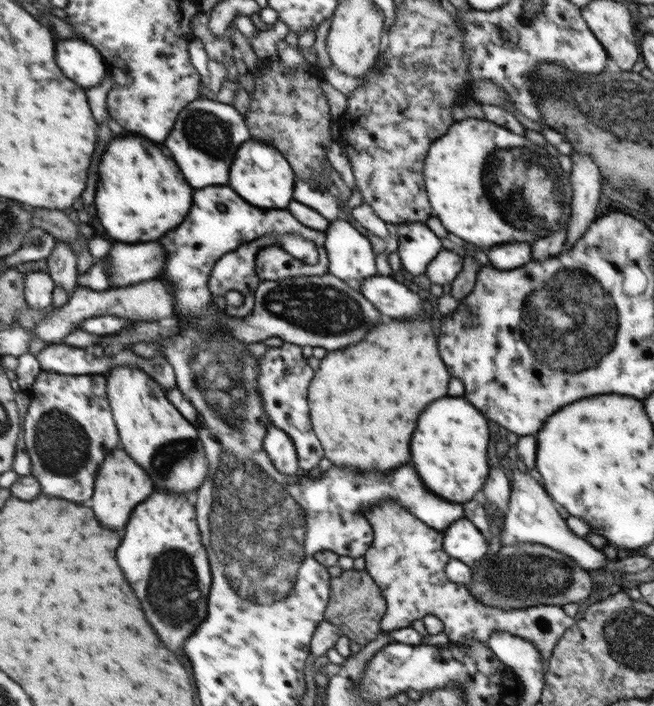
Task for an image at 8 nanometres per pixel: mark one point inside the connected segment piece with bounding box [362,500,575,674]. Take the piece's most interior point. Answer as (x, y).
(406, 560)

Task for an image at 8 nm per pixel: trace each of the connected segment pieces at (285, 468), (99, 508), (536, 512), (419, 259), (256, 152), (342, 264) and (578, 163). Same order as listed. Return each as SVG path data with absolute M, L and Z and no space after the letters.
M269 424L263 438L262 449L268 453L270 461L278 471L286 475L296 474L299 468L296 447L284 429Z
M116 446L112 451L107 451L104 462L100 463L100 480L95 480L96 496L92 495L92 500L88 500L88 506L96 508L96 516L100 516L108 528L127 525L134 507L148 499L154 490L155 484L152 484L150 477L147 469L140 467L121 446Z
M500 457L499 459L500 465L512 472L508 510L505 513L503 531L500 534L501 547L513 546L517 543L535 543L552 548L574 559L574 562L585 571L606 569L606 564L610 562L608 558L611 558L611 556L606 551L594 548L585 539L570 532L567 520L564 520L558 510L554 508L552 497L546 492L543 483L534 479L528 472L521 472L508 457Z
M408 222L397 228L397 252L403 268L413 275L424 274L431 260L443 249L441 238L422 222Z
M252 139L238 148L230 166L230 186L236 194L258 208L286 208L293 199L294 174L291 164L280 151L268 146L268 143Z
M345 219L330 221L330 226L326 230L325 249L329 260L329 272L357 290L360 282L378 275L375 263L377 254L372 250L372 244Z
M572 152L570 155L573 168L569 173L569 182L573 189L571 218L568 224L568 237L564 250L569 250L584 236L588 226L597 220L596 210L602 197L602 180L596 164L592 164L590 156L582 152Z

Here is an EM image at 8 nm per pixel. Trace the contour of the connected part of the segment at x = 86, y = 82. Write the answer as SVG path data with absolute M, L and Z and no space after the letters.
M80 39L60 42L60 68L64 68L64 74L84 90L104 82L109 71L103 55Z

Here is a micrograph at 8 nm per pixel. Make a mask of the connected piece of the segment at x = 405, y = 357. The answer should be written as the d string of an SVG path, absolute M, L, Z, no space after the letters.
M392 320L390 324L378 324L378 328L372 328L364 342L344 350L327 351L310 382L308 406L312 430L320 438L325 457L332 464L344 464L342 468L356 468L364 472L384 472L410 460L410 438L420 412L430 402L446 396L451 379L448 368L438 356L436 342L430 321Z

